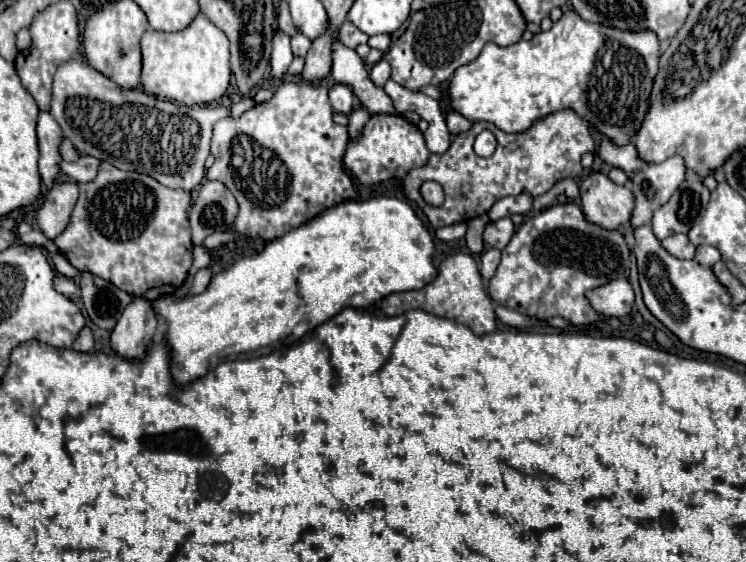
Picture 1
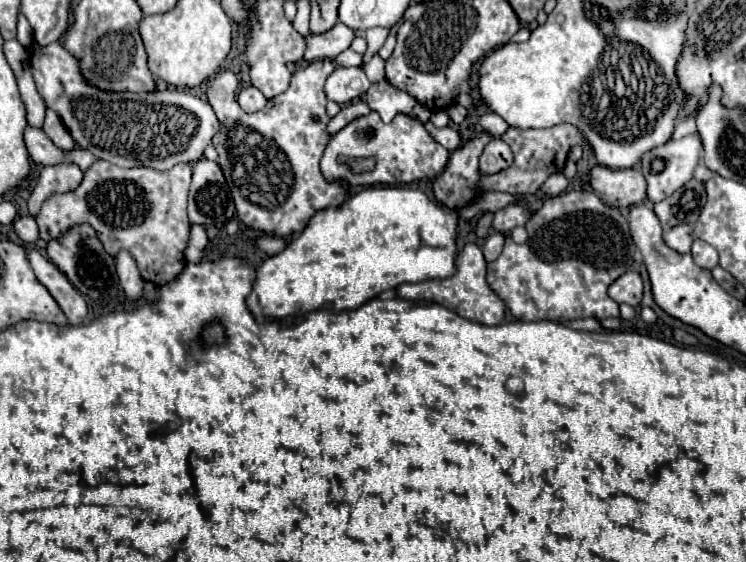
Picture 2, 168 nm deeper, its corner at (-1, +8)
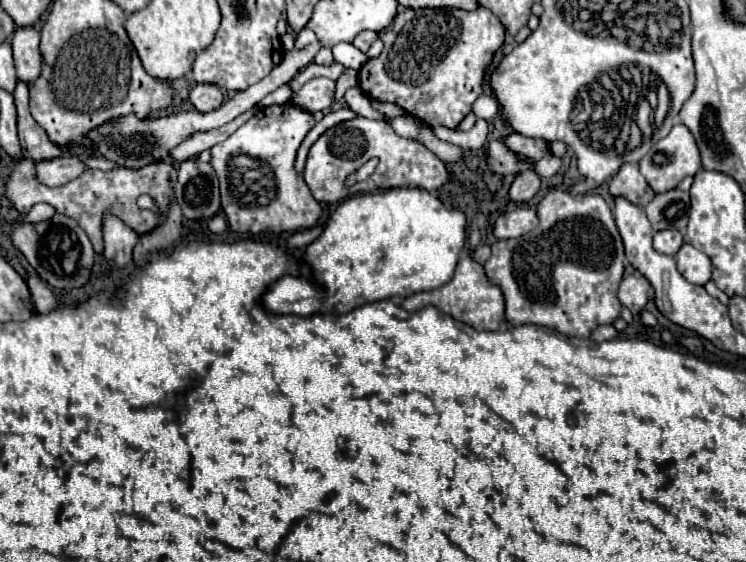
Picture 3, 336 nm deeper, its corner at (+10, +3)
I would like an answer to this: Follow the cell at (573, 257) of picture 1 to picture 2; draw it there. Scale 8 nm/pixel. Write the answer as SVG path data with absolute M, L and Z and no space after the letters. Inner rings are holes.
M567 190L559 196L545 198L543 206L525 224L529 240L515 244L513 238L505 236L505 248L501 256L487 264L487 284L505 302L517 320L575 320L575 318L617 318L619 304L607 296L607 288L623 272L633 266L635 244L629 234L629 224L617 208L609 208L601 202L593 190Z

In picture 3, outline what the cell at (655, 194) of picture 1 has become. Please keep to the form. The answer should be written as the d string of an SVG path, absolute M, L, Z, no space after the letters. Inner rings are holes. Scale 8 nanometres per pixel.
M676 123L672 131L668 133L668 137L654 143L652 149L640 159L640 171L656 193L666 193L674 189L684 177L696 175L698 169L700 169L700 151L698 151L694 135L690 133L690 129L684 123Z

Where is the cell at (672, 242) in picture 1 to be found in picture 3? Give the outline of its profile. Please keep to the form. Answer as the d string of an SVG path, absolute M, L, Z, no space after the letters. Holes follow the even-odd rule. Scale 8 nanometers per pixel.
M664 229L664 231L654 233L654 249L658 253L674 257L678 253L678 249L682 247L682 243L684 243L684 239L678 229Z

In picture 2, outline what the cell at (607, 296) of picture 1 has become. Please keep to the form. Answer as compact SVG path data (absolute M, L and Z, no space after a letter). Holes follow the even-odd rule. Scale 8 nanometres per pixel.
M625 272L623 276L619 276L619 280L615 280L609 286L609 296L617 302L617 304L629 304L629 306L639 306L641 298L643 298L643 282L641 276L637 272Z

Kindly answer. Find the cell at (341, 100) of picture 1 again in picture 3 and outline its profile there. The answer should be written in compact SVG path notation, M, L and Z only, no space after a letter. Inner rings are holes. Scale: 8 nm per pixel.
M314 77L292 97L292 103L308 113L330 109L334 101L334 89L336 83L328 77Z

